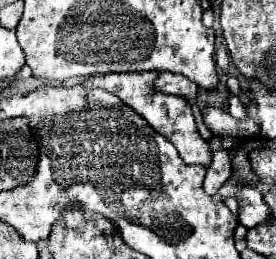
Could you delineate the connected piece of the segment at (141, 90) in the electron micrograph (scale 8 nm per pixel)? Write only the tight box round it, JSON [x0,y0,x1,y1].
[81,70,211,166]

